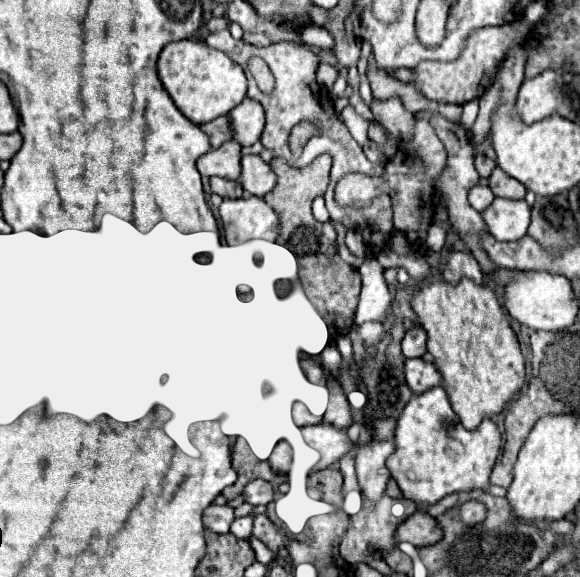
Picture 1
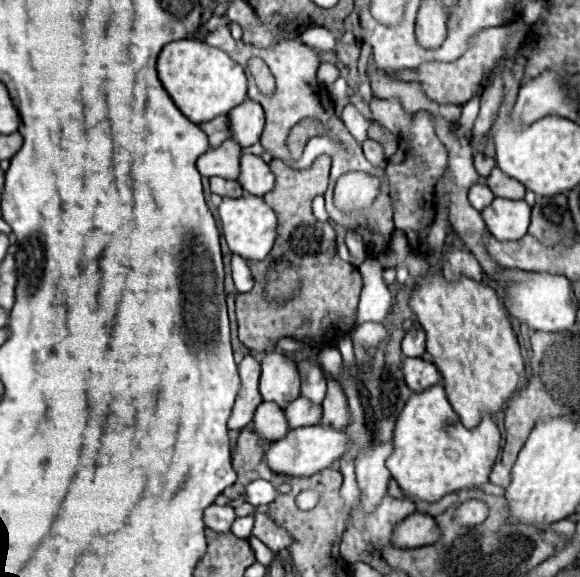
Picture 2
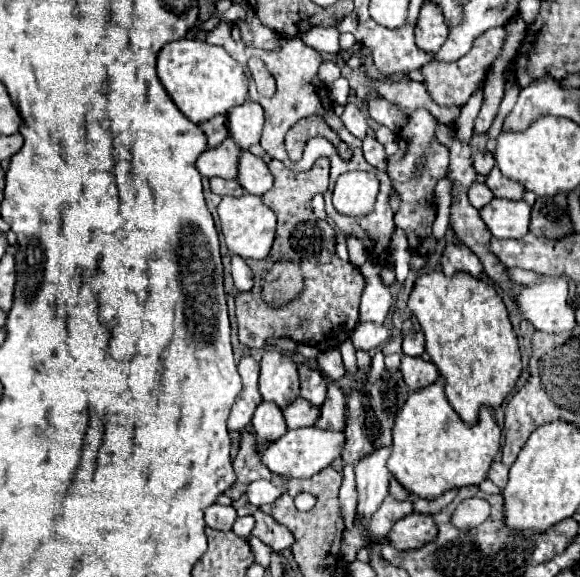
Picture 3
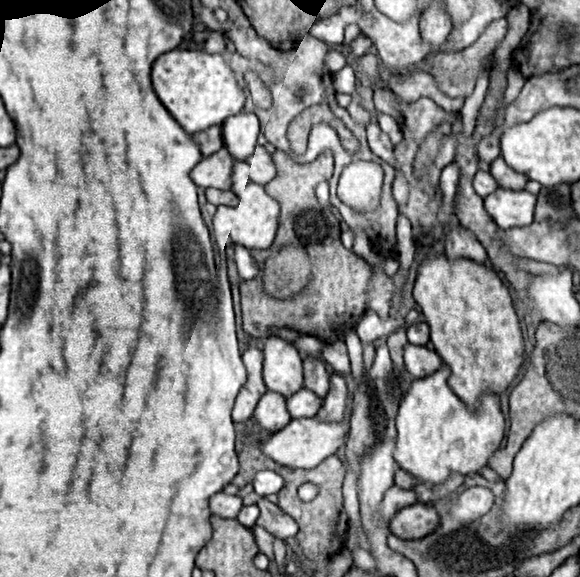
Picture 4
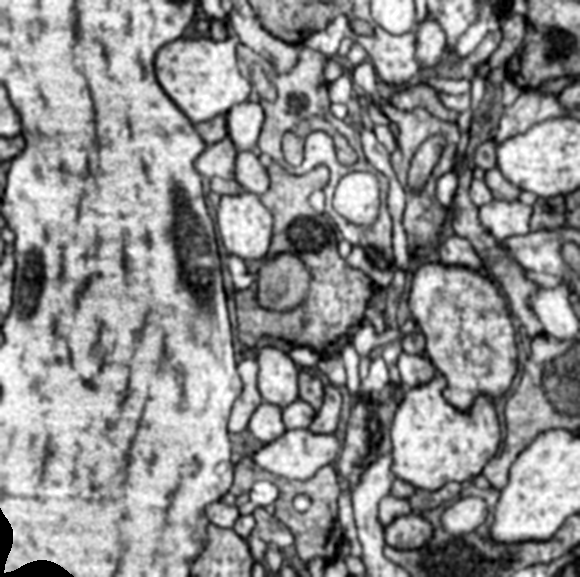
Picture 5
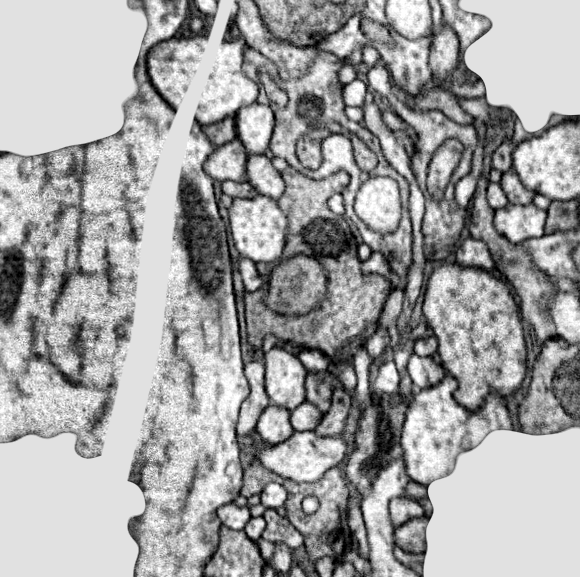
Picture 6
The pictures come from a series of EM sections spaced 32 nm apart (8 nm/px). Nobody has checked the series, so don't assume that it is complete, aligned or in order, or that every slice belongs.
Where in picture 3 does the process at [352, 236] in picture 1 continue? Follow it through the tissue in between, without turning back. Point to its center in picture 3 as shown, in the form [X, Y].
[358, 257]

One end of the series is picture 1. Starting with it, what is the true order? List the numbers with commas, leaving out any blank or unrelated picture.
1, 2, 3, 4, 5, 6

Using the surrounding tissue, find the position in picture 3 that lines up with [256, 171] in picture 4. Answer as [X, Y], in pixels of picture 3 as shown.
[252, 181]

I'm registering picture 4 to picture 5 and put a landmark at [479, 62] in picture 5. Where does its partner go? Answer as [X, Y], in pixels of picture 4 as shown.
[483, 52]

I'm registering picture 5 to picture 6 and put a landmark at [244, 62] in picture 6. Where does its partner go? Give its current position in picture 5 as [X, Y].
[238, 61]

